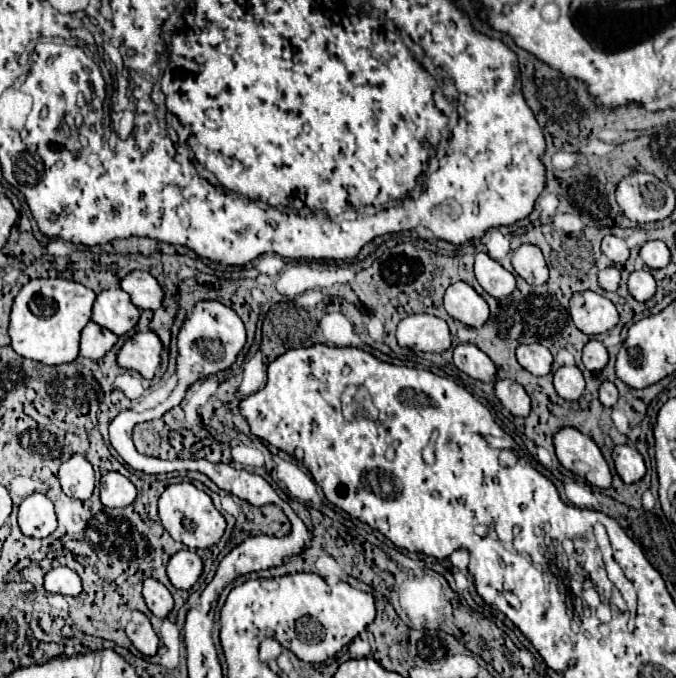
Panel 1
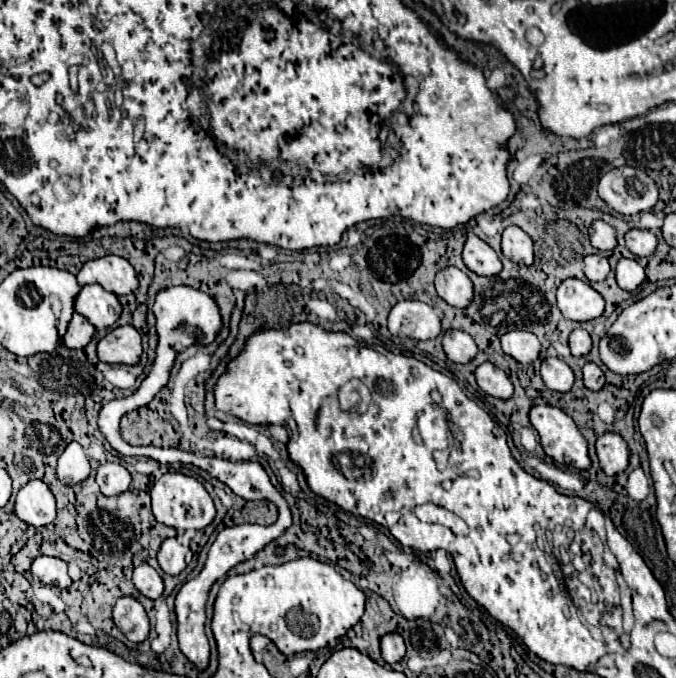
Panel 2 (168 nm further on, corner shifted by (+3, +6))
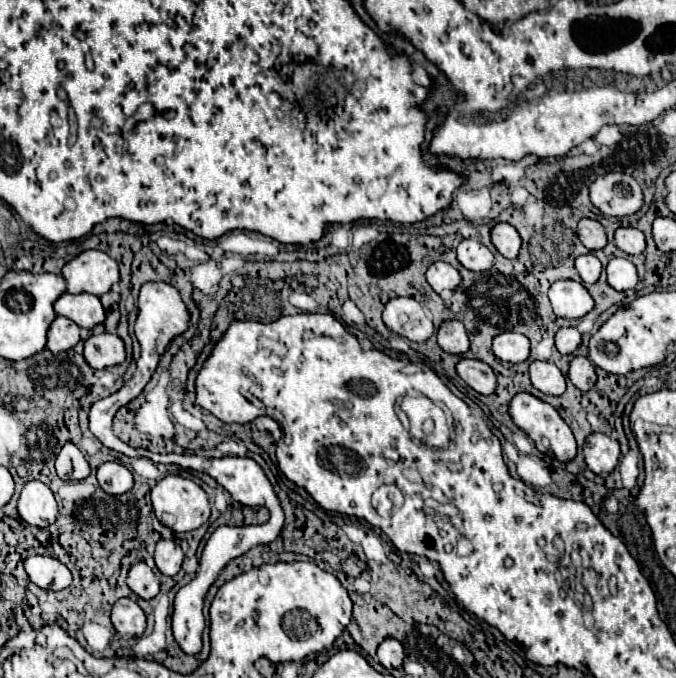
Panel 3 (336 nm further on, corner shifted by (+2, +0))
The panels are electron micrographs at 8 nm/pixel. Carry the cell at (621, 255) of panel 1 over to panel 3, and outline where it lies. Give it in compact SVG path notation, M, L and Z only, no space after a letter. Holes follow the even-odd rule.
M582 218L578 222L578 230L576 230L580 242L588 248L588 250L600 250L606 246L606 232L604 226L598 220L592 218Z

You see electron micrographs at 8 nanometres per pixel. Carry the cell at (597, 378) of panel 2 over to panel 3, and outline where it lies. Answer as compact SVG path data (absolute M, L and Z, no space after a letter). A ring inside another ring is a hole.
M584 356L572 358L570 368L568 368L568 378L578 390L582 390L582 392L590 390L596 384L596 372L594 372L592 362Z

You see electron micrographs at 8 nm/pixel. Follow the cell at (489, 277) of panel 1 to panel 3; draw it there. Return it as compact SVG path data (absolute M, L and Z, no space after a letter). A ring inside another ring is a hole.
M470 238L470 240L462 240L458 244L458 262L474 272L486 272L492 264L494 264L494 256L492 252L478 240Z

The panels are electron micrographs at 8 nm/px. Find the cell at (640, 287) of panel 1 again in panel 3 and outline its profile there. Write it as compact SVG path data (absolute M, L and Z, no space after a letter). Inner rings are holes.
M612 258L606 266L608 284L614 290L630 290L638 284L636 266L628 258Z

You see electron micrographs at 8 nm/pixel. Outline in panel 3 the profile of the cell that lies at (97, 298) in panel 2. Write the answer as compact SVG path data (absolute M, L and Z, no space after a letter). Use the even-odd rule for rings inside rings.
M64 292L54 302L54 310L58 316L66 316L76 322L80 328L92 330L96 324L106 320L104 308L98 296L92 294L68 294Z

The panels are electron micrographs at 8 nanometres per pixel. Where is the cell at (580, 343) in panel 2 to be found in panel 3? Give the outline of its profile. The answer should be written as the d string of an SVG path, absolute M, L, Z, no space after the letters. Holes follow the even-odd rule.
M560 328L556 332L556 348L560 354L572 354L582 342L582 336L576 328Z

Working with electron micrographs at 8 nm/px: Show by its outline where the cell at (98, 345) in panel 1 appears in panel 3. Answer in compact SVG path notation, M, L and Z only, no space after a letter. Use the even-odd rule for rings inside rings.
M58 316L46 334L46 348L52 354L58 354L62 350L70 350L70 346L76 346L80 342L80 328L78 324L70 322L68 318Z

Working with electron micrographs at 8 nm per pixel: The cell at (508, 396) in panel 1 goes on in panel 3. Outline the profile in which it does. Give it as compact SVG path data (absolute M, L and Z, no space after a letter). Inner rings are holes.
M462 358L456 364L458 376L478 394L492 394L496 390L496 376L488 364L474 358Z

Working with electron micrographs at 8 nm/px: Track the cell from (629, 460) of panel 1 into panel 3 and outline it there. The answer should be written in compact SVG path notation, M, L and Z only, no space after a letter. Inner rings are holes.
M594 432L594 434L586 436L584 446L582 446L582 452L584 452L586 466L594 474L612 472L618 466L620 446L618 446L618 442L614 438L606 436L606 434Z

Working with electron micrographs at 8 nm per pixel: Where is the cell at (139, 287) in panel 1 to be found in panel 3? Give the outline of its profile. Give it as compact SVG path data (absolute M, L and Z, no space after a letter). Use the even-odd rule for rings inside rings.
M84 250L62 266L62 278L64 278L66 290L70 294L88 292L94 296L102 296L110 290L112 284L118 282L118 264L116 264L116 260L112 260L108 254L102 254L100 250Z

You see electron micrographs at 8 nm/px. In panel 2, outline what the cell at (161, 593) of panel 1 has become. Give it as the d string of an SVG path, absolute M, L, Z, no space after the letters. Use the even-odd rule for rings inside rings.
M141 564L135 568L133 584L149 600L157 600L163 596L163 580L149 564Z

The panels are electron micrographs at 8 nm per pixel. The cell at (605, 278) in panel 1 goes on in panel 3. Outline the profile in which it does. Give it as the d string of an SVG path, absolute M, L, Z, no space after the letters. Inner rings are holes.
M582 254L574 260L574 268L578 270L582 282L586 284L594 284L602 272L602 264L594 254Z

